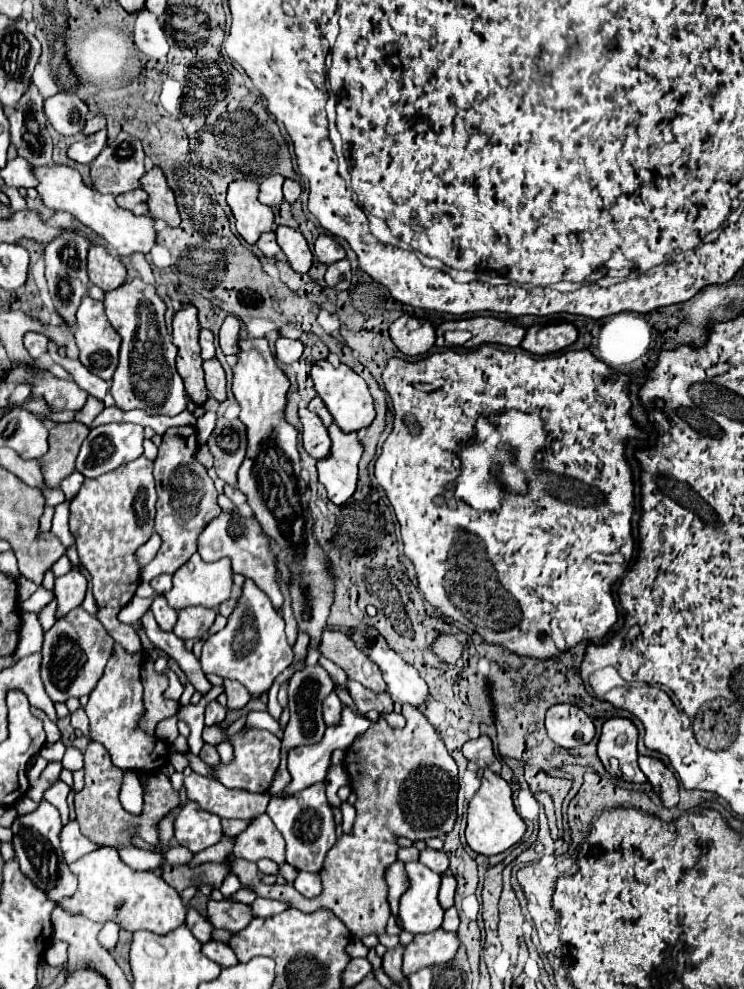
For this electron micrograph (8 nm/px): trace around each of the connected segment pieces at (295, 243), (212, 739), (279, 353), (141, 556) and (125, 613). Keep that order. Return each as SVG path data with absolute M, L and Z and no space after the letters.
M278 226L274 232L278 238L278 246L288 256L290 266L300 274L308 272L310 264L312 264L312 252L310 252L304 236L290 226Z
M213 725L211 727L204 727L202 738L205 743L215 746L228 739L226 734L228 728L229 728L228 726L221 728L218 727L217 725Z
M280 336L276 340L276 358L282 364L294 364L302 356L302 342L300 340L290 340Z
M154 532L150 540L137 550L136 559L141 570L155 557L161 542L161 538Z
M134 596L132 600L122 608L117 618L124 624L133 625L140 621L145 612L150 609L153 597L140 598Z

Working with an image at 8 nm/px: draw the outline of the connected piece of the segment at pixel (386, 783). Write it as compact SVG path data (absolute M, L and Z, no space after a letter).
M404 704L402 714L406 718L406 726L402 730L388 728L388 724L380 718L368 728L368 732L356 738L350 750L346 750L344 768L352 786L356 786L358 800L354 808L358 814L352 832L344 832L326 854L324 868L320 872L322 892L316 898L304 898L296 894L292 884L266 886L260 882L254 862L232 858L232 872L240 878L242 884L252 886L258 896L284 902L302 912L328 908L348 926L352 936L358 940L368 934L380 936L386 932L390 904L386 900L388 888L384 882L384 872L386 866L396 860L396 836L428 840L434 836L444 836L446 822L450 822L450 830L456 822L456 762L448 754L438 730L418 708Z

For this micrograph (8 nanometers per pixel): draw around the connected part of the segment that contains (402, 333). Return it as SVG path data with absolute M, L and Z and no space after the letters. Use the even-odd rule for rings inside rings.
M404 314L390 326L392 342L398 350L402 350L406 356L418 356L426 354L436 344L436 326L430 320L424 320L416 330L408 328L408 320L412 316Z

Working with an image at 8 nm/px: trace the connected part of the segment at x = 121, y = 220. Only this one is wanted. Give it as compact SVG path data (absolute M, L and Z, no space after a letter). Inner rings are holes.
M54 164L54 166L32 166L32 172L34 172L34 178L38 178L36 190L48 208L72 214L78 222L92 228L98 236L102 236L116 254L120 256L128 256L132 252L148 254L150 248L154 246L156 232L152 226L152 218L134 216L132 212L126 212L124 208L116 204L114 194L98 194L98 190L82 182L82 176L78 170L64 164Z

